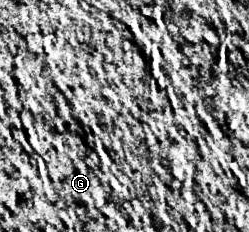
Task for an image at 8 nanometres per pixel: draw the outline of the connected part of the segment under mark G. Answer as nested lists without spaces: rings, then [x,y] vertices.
[[[46,116],[46,124],[54,126],[54,134],[50,140],[50,150],[42,156],[48,168],[48,176],[52,180],[52,190],[56,196],[56,206],[66,208],[70,204],[82,208],[98,208],[106,202],[122,202],[130,196],[130,178],[124,175],[117,163],[108,155],[106,150],[94,152],[86,146],[86,142],[64,128],[64,124],[56,116]]]

